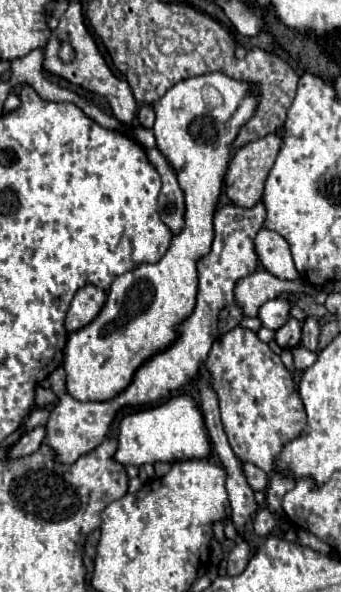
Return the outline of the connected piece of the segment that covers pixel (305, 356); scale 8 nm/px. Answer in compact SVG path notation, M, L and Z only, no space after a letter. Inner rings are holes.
M301 344L295 346L291 352L293 352L293 360L295 360L295 368L297 370L305 370L305 368L309 368L317 360L317 354L311 352L311 350L307 350Z

